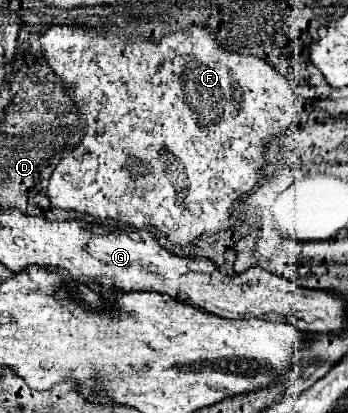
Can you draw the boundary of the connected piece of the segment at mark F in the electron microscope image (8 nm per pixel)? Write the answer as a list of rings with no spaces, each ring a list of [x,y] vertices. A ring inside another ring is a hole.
[[[55,26],[41,36],[41,44],[45,50],[47,64],[65,82],[65,92],[69,96],[75,96],[75,104],[79,106],[79,118],[85,122],[85,136],[81,144],[57,164],[57,168],[49,178],[47,198],[53,208],[77,210],[81,214],[89,214],[99,220],[115,220],[119,226],[129,224],[129,228],[135,230],[155,226],[163,236],[169,238],[169,242],[173,242],[183,250],[189,248],[203,234],[217,234],[237,226],[237,220],[231,216],[231,208],[237,204],[237,200],[243,194],[251,192],[255,184],[263,178],[263,166],[267,164],[265,146],[273,138],[289,132],[297,120],[297,94],[287,78],[283,78],[273,66],[269,66],[261,58],[227,56],[225,50],[217,44],[217,38],[201,26],[191,26],[189,30],[165,36],[159,44],[153,42],[151,38],[137,38],[127,42],[123,40],[123,32],[97,32],[91,28]]]

